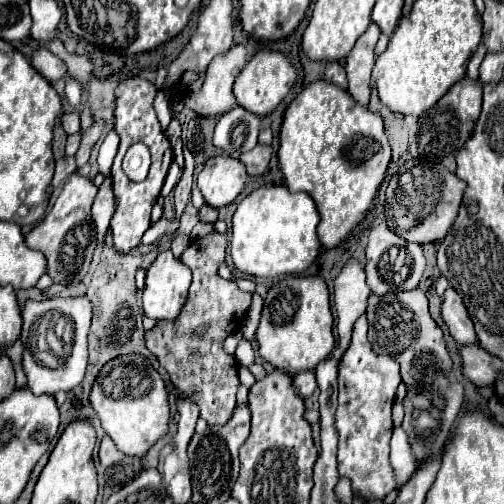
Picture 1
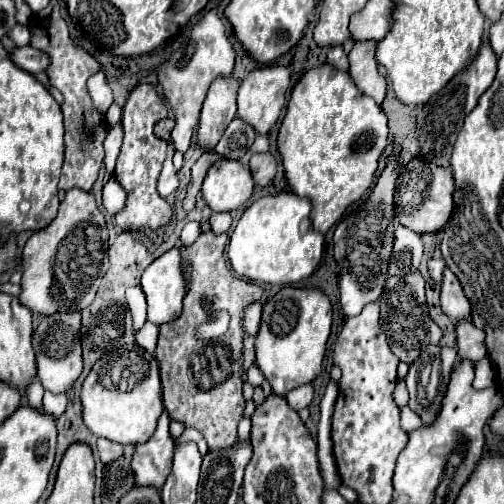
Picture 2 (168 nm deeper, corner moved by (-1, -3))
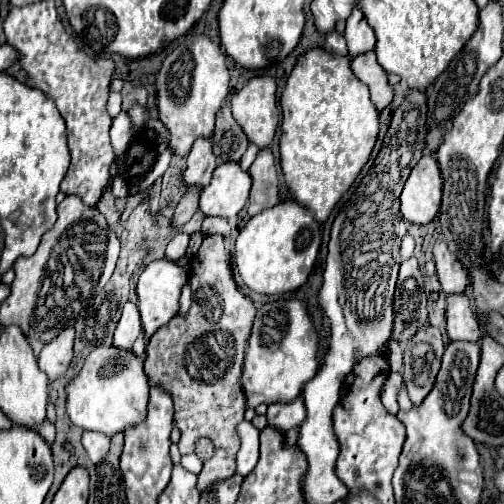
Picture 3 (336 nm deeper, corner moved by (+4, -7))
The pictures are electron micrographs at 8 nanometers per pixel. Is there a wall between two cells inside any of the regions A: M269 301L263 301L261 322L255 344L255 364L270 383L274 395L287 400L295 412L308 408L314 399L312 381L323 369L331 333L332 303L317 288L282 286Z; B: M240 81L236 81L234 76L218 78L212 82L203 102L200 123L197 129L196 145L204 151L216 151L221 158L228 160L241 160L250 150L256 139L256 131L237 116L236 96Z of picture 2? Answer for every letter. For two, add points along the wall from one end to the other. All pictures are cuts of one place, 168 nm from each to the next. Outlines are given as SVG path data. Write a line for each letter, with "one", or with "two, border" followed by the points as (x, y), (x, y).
A: two, border (311, 383), (307, 382), (295, 386), (284, 398)
B: two, border (235, 116), (227, 124), (214, 150)

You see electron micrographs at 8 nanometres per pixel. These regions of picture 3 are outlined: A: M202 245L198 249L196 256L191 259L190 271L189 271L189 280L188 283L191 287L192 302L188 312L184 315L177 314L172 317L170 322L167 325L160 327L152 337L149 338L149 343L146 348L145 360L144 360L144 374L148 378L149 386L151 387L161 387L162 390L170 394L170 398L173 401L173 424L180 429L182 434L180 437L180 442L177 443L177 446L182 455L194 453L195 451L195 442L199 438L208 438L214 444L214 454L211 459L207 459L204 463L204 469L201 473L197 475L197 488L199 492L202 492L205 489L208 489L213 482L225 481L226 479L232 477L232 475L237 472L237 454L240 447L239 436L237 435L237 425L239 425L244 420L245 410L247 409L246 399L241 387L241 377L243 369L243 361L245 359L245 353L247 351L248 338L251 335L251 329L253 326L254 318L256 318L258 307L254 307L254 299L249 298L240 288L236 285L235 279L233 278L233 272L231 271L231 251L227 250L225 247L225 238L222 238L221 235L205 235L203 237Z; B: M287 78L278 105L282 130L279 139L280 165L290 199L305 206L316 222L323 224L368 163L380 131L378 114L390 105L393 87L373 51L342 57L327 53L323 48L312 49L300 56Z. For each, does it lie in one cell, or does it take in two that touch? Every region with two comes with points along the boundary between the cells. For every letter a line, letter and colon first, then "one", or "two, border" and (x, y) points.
A: one
B: two, border (350, 57), (348, 59), (349, 67), (353, 74), (367, 87), (369, 98), (378, 112)

